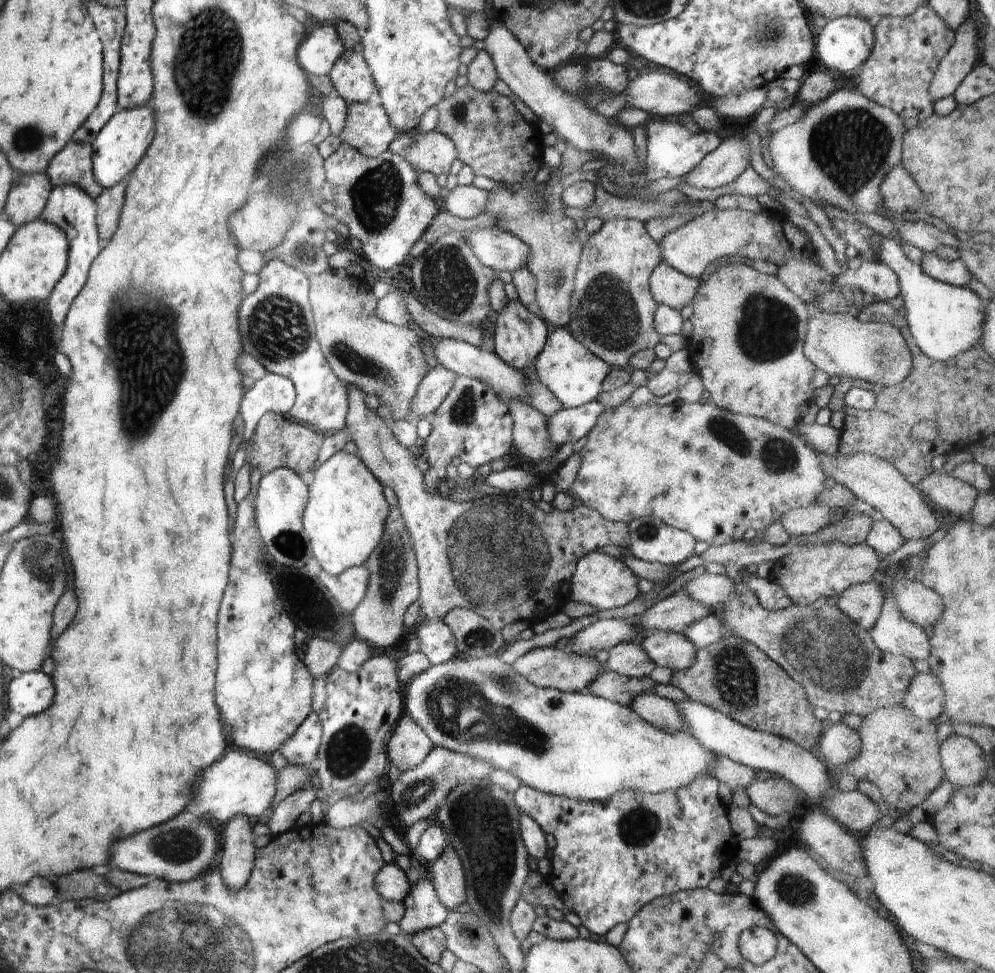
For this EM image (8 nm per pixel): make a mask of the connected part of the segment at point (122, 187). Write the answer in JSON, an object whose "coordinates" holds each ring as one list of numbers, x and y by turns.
{"coordinates":[[129,177,122,183,118,183,116,187,105,189,100,198,97,199,97,223,103,246,116,232,128,182,130,182]]}

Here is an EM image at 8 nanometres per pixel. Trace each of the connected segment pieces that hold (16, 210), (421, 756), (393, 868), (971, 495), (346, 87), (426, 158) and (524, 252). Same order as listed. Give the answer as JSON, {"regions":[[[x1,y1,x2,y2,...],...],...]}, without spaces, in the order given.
{"regions":[[[46,173,19,174,10,191,4,217,16,228,32,223,43,214,53,187]],[[406,712,388,740,387,759,402,773,420,765,434,748,428,736]],[[388,863,376,874,374,888,385,901,400,903,410,894,407,874,395,863]],[[934,471,926,478,922,478,916,484,916,488,940,513,956,515,960,519,968,518,979,493,966,482,943,471]],[[345,49,328,75,333,84,333,94,342,97,348,104,367,103,375,87,371,71,365,59,361,53,357,53,354,49]],[[435,130,421,133,400,133,388,148,402,156,415,171,430,172,436,177,448,174,452,163,457,159,457,149,453,141]],[[500,226,465,234,465,239,478,260,498,274,504,271,514,273,527,267,530,248]]]}

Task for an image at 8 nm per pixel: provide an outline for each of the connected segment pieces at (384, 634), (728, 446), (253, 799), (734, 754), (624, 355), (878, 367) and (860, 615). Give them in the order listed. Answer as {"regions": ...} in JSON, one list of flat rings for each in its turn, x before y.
{"regions":[[[390,508,382,541,364,566,369,571,369,584,365,598,352,612,356,638,371,648,396,649,406,632,403,622,406,610,420,597,417,557,399,508]],[[676,400,667,406,640,404,632,406,628,402,617,408,608,408,598,416,598,421,592,431,588,434,588,441,582,448,582,464,572,488,568,493,572,497,579,498,584,505,598,512,608,521,619,521,630,523,632,520,652,516,662,520,670,527,688,532,695,541,703,541,709,546,718,547,735,541,743,541,745,533,753,529,758,534,766,531,768,526,779,523,782,518,796,508,805,508,815,503,824,490,828,489,828,477,821,470,818,454,810,450,810,446,796,432,785,430,772,424,768,420,729,412,718,408,711,401,699,403,686,403,684,400]],[[230,749,215,764,202,770,202,776,196,780,191,807,200,817,215,820,220,825,239,815,259,818,272,808,277,791,277,772,272,764,248,756,244,750]],[[687,698,685,702,676,704,688,734,710,753,726,756,733,762,751,767,754,771,765,770,778,774,800,792,804,792,808,798,822,798,824,801,830,798,830,773,826,763,816,758,811,751,803,750,787,739,747,728,700,702]],[[618,218,604,221,600,230,592,234,582,248,571,297,570,321,566,330,610,367,627,368,634,354,646,348,654,349,661,342,662,336,658,335,653,326,657,303,650,293,649,279,662,260,659,244,648,235,645,224,637,219]],[[821,311,816,315,816,318,809,318,807,338,803,347,806,359,810,360,816,369,830,376,858,378,884,387,896,385,910,374,913,368,913,357,898,328,889,323,860,322,853,312,839,314]],[[877,578,850,586,836,598,835,606,861,628,871,631,880,618,885,596,884,588]]]}

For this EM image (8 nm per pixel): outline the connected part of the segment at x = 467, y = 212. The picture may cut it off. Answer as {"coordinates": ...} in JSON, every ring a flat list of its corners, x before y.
{"coordinates":[[458,185,452,191,444,191,440,197,441,210,450,215,472,219,487,212,487,205,492,194,489,191,469,185]]}

